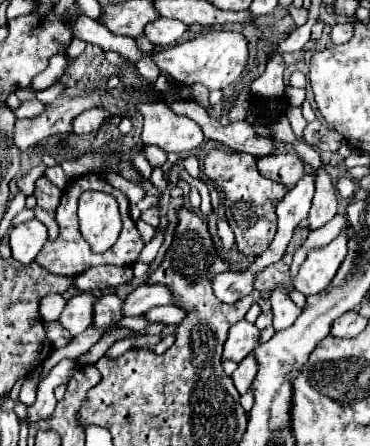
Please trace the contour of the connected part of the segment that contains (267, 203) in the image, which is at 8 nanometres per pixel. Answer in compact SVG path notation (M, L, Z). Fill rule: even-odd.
M214 148L204 160L204 176L208 176L224 192L226 220L228 220L232 232L236 234L238 250L246 256L254 256L254 254L260 254L264 248L268 248L270 240L274 238L274 232L278 228L278 218L276 218L274 208L276 208L278 200L282 200L282 196L286 196L288 188L284 184L276 184L270 178L264 178L256 168L256 158L254 156L244 156L240 152L224 152L224 150L218 150L218 148Z

